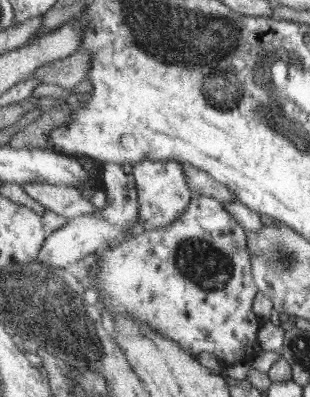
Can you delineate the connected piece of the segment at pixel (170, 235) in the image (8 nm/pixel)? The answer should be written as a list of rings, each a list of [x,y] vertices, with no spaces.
[[[205,195],[194,198],[192,204],[188,204],[187,212],[171,227],[139,232],[134,238],[128,238],[127,242],[119,241],[118,246],[111,250],[104,248],[96,253],[102,253],[98,278],[94,282],[90,280],[94,268],[94,259],[90,256],[83,259],[84,277],[80,283],[88,291],[95,290],[97,301],[104,301],[106,311],[112,313],[112,316],[128,313],[152,325],[168,339],[175,340],[193,356],[200,352],[212,352],[229,366],[251,361],[261,351],[257,335],[260,318],[256,312],[252,312],[252,300],[254,294],[259,293],[259,287],[254,284],[247,233],[218,200]]]

